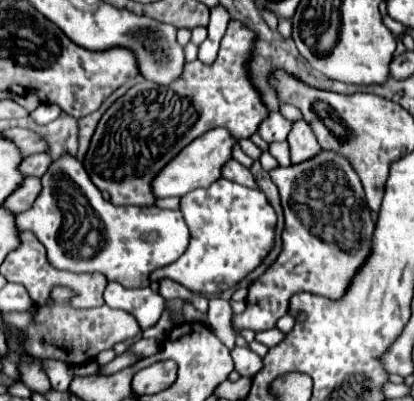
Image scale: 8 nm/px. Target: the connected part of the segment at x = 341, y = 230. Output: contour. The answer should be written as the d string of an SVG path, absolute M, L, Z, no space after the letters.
M322 149L322 153L318 153L316 157L302 161L298 165L272 169L270 177L280 191L280 201L282 201L282 209L284 209L282 251L276 257L276 261L250 285L244 313L232 315L232 329L236 335L236 343L240 341L242 329L252 329L254 333L260 333L260 331L276 327L276 321L280 317L288 315L290 299L298 291L310 291L310 293L332 297L332 299L342 297L352 273L364 263L364 257L368 255L370 237L372 237L372 231L376 225L374 215L368 209L366 199L364 199L362 181L358 177L358 173L354 171L352 163L344 155L336 157L334 151Z

